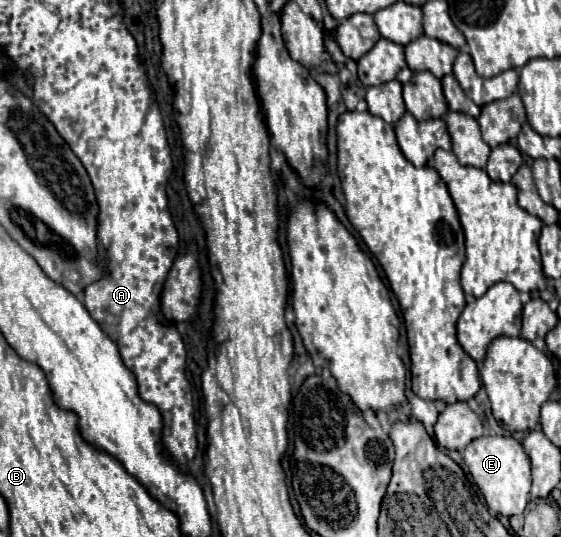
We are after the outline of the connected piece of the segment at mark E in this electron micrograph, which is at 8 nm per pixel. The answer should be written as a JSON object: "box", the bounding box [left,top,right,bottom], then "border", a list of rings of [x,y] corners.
{"box":[463,436,531,518],"border":[[[483,436],[479,440],[473,440],[465,448],[463,460],[493,512],[507,518],[523,514],[525,506],[531,500],[531,462],[527,460],[523,446],[513,436]]]}

